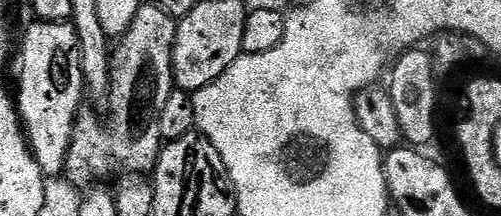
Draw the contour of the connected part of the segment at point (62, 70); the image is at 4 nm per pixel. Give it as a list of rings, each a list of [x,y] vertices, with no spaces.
[[[34,20],[31,23],[26,30],[26,35],[22,38],[22,71],[18,74],[16,105],[18,115],[22,117],[26,138],[30,141],[30,150],[36,156],[36,164],[40,164],[42,173],[47,176],[61,175],[66,169],[66,157],[74,135],[74,122],[83,109],[84,83],[82,81],[80,44],[78,43],[78,34],[70,22]]]

